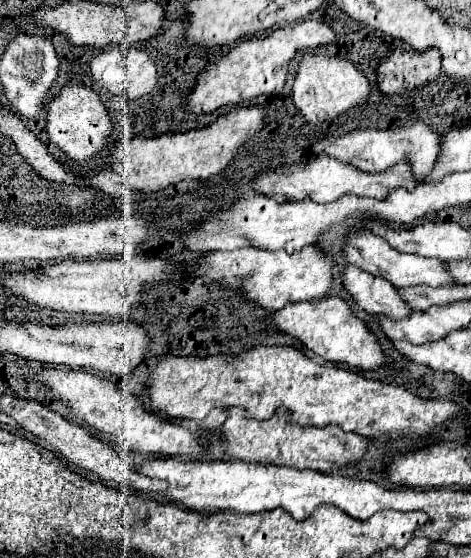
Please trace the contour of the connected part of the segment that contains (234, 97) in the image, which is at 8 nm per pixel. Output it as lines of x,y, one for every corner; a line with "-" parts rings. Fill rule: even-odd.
303,20
293,28
279,28
265,38
251,38
237,44
227,56
223,56
217,64
209,66
199,78
193,92
185,98
189,110
197,114
209,114
223,106
235,106
249,102
257,96
277,96
283,92
287,76
289,76
289,62
293,60
295,52
331,46
337,44
337,34
331,26
317,22
317,20

